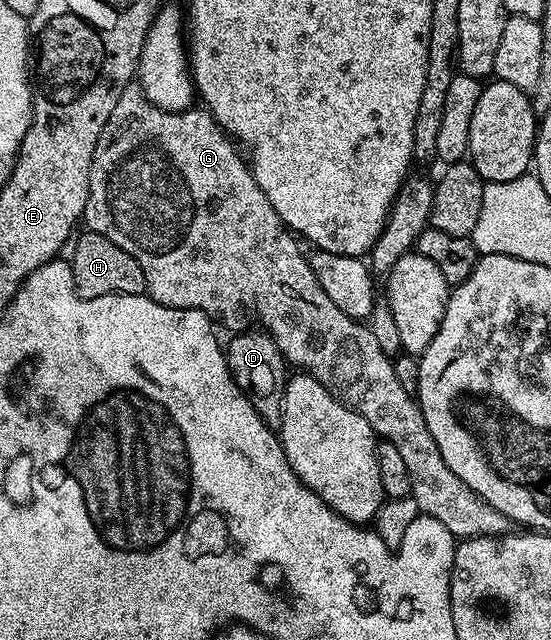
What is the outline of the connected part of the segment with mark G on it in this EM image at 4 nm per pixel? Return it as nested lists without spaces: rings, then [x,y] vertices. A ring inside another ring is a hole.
[[[138,85],[126,86],[117,100],[117,105],[113,108],[113,113],[109,116],[109,124],[105,124],[105,128],[97,140],[97,148],[93,152],[91,171],[89,172],[89,200],[85,204],[85,212],[82,216],[85,226],[87,222],[86,229],[90,233],[100,234],[113,240],[113,244],[117,244],[117,248],[125,248],[125,252],[129,252],[129,256],[133,256],[133,260],[137,260],[137,264],[141,264],[141,272],[145,272],[145,280],[147,281],[146,295],[157,304],[165,304],[169,308],[181,308],[182,310],[199,310],[207,315],[212,323],[224,322],[227,326],[236,325],[235,327],[240,325],[238,322],[246,314],[256,314],[263,321],[260,322],[262,329],[270,334],[272,340],[277,344],[277,348],[292,367],[313,375],[318,382],[325,384],[327,391],[335,398],[341,399],[351,410],[356,410],[382,441],[397,444],[397,452],[401,452],[401,457],[405,459],[405,465],[409,468],[411,497],[415,498],[422,513],[429,515],[433,520],[441,520],[441,524],[445,524],[445,528],[449,528],[449,532],[455,535],[456,539],[512,533],[513,523],[510,519],[499,512],[497,508],[491,507],[481,496],[477,496],[477,492],[470,490],[461,479],[453,476],[453,468],[449,468],[449,464],[445,464],[445,456],[441,456],[441,448],[437,448],[437,440],[433,440],[433,436],[429,432],[429,424],[425,424],[425,416],[421,412],[418,401],[409,392],[405,392],[405,388],[401,388],[401,380],[397,380],[393,358],[381,350],[376,337],[373,336],[373,332],[367,324],[364,324],[360,319],[345,316],[345,312],[341,312],[341,308],[337,308],[337,304],[333,304],[333,300],[329,300],[325,288],[321,288],[321,284],[313,272],[308,255],[306,253],[303,255],[303,250],[299,247],[301,245],[300,239],[287,229],[281,216],[277,216],[277,212],[273,212],[273,204],[269,204],[269,196],[265,196],[265,192],[261,192],[257,180],[251,175],[250,165],[245,161],[244,155],[242,153],[239,155],[235,151],[237,149],[236,143],[232,141],[226,130],[221,129],[210,112],[203,108],[195,109],[162,110],[143,95]]]

